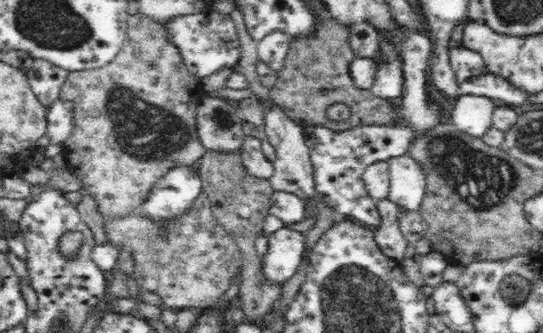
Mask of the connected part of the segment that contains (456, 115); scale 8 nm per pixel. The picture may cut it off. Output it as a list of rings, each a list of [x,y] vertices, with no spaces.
[[[461,95],[452,110],[450,122],[456,125],[460,132],[467,135],[484,138],[486,132],[493,127],[495,106],[492,100],[484,96]]]

